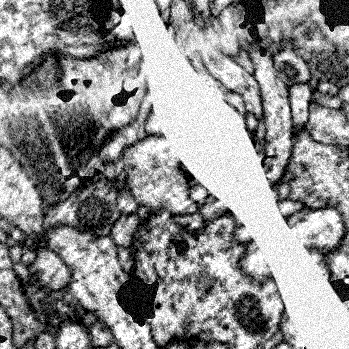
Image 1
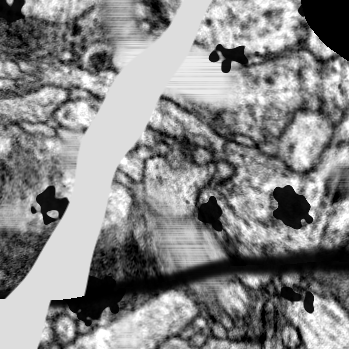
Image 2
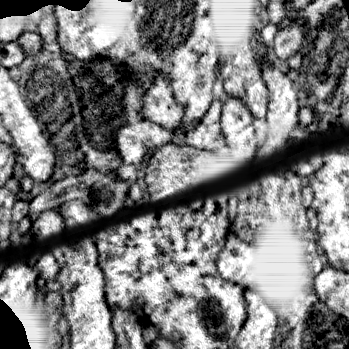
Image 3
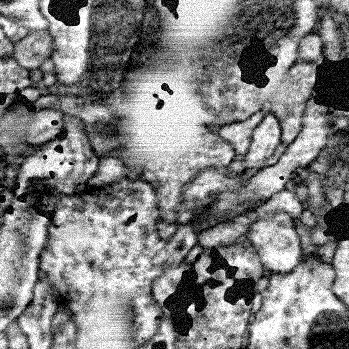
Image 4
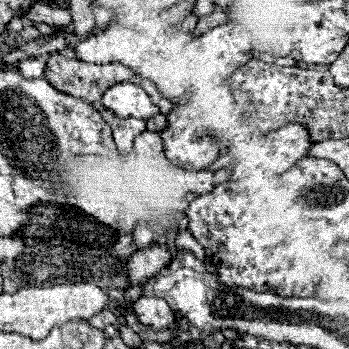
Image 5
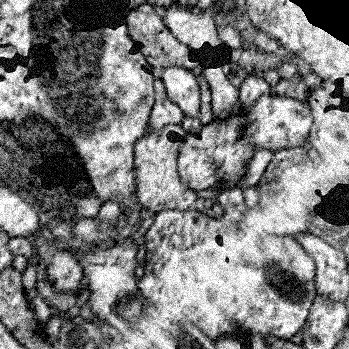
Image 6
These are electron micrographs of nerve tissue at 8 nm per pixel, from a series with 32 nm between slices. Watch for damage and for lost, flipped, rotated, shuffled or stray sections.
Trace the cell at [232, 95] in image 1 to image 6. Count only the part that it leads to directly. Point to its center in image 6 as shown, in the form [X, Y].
[164, 113]

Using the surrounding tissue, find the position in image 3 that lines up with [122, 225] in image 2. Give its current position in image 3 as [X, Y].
[144, 114]

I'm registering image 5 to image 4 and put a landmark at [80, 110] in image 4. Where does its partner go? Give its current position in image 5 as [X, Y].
[135, 282]

